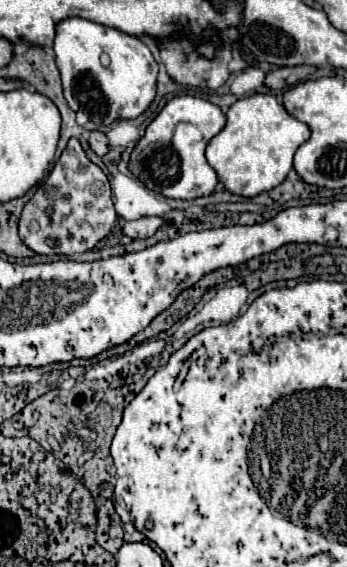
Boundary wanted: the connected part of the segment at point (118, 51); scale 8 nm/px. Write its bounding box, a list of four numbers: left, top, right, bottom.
[52,18,158,128]

